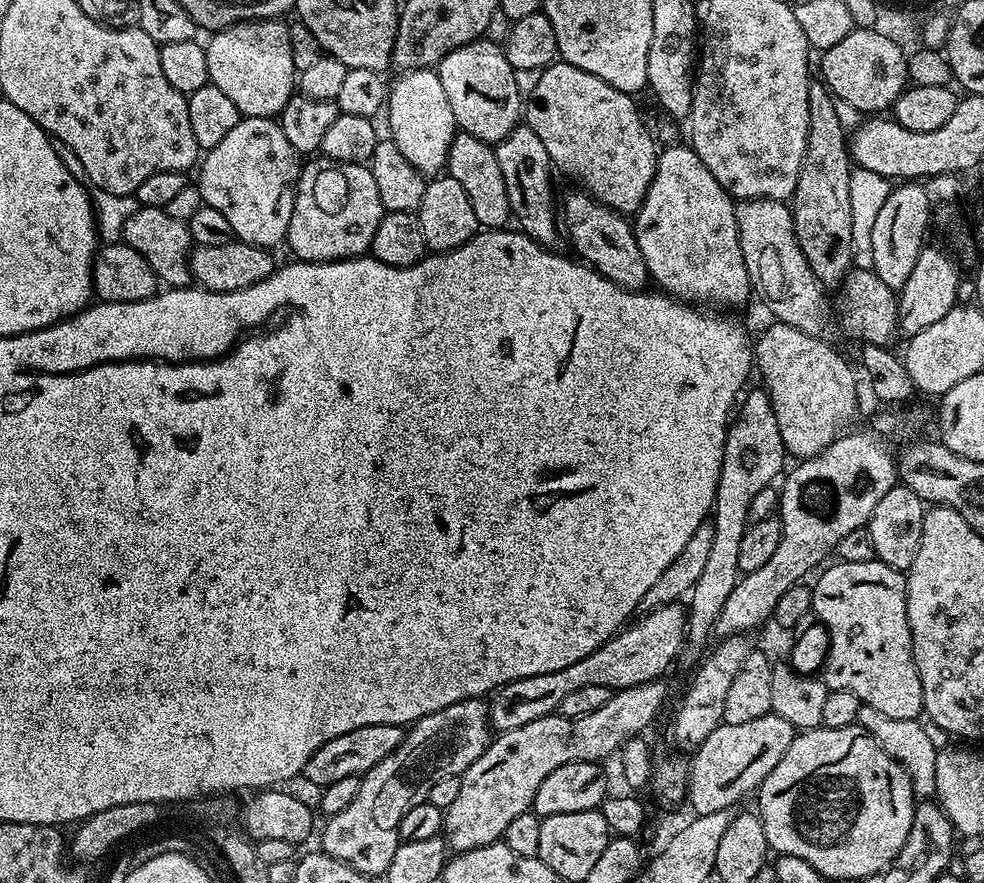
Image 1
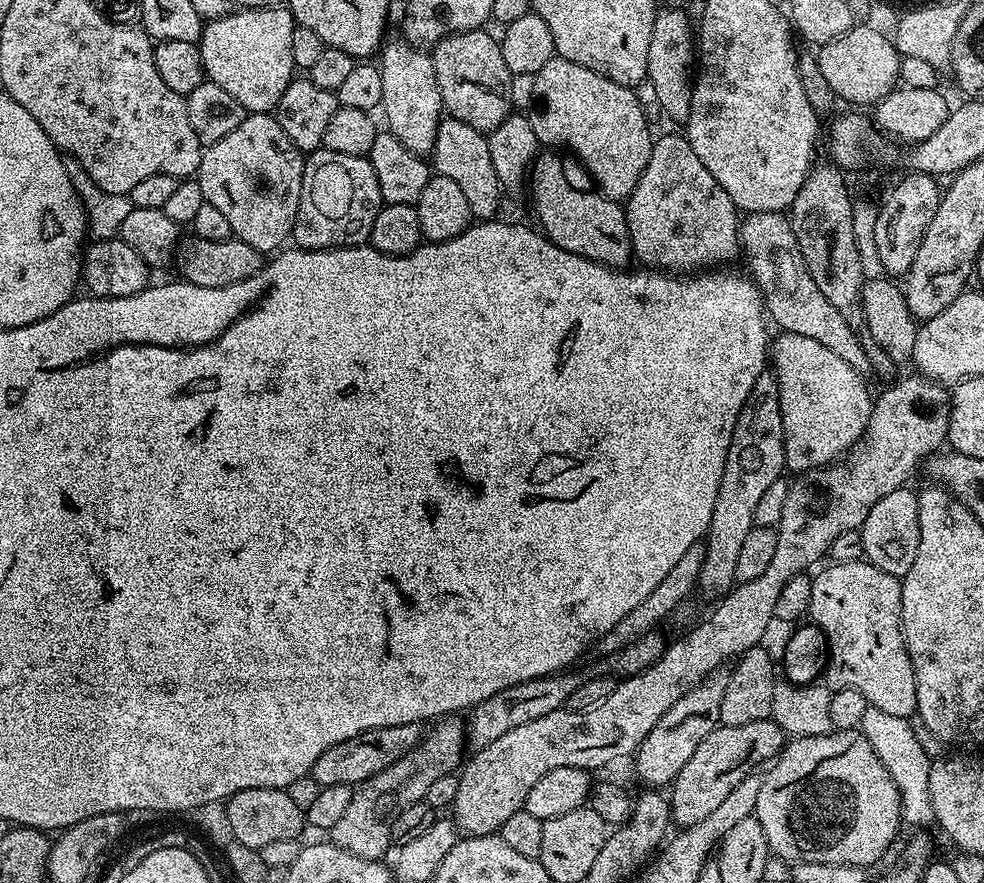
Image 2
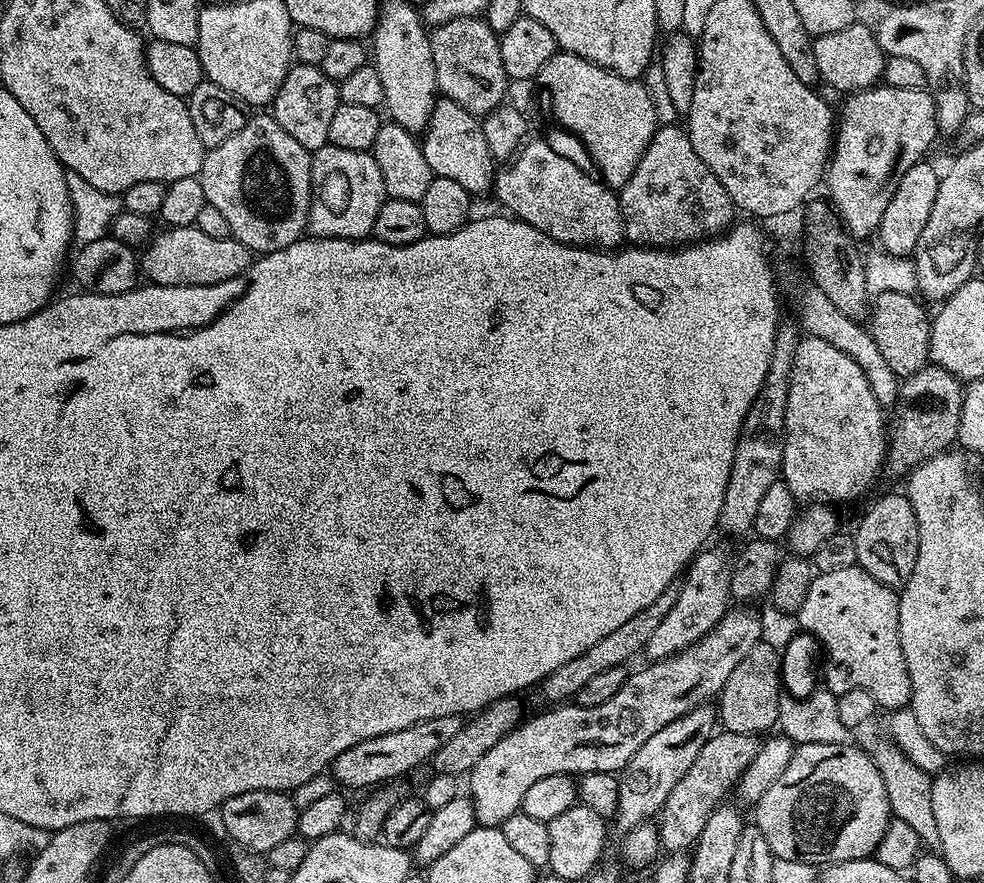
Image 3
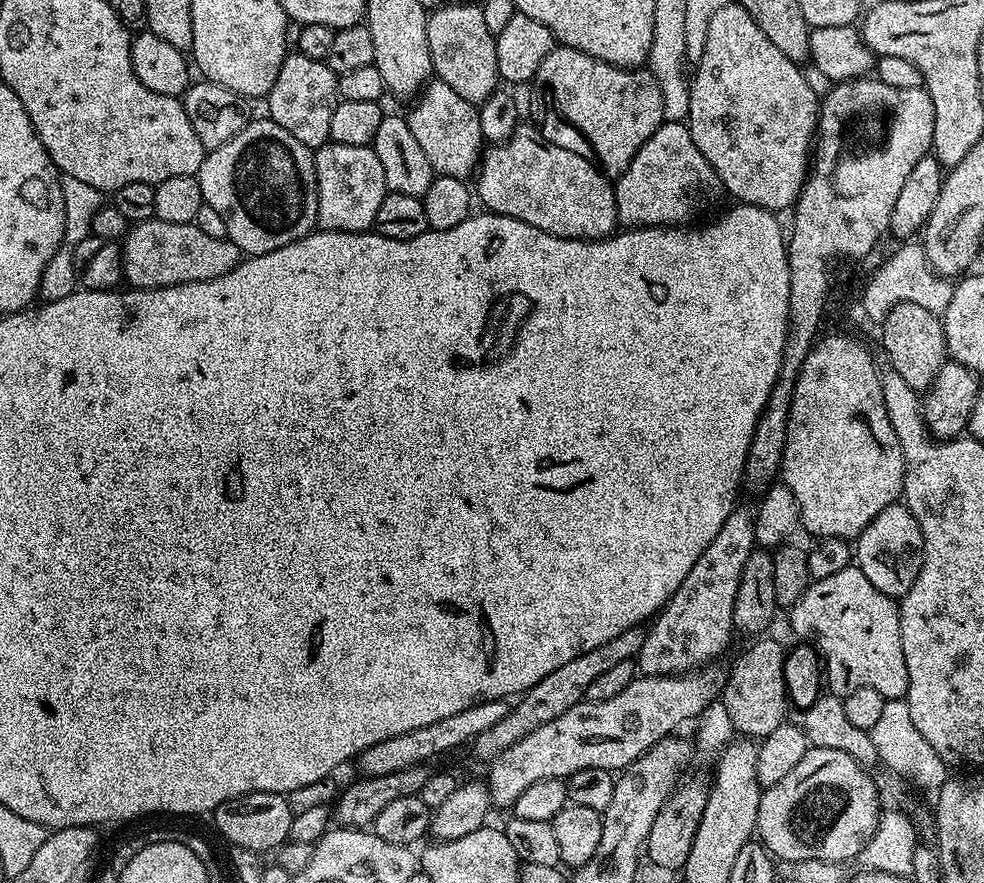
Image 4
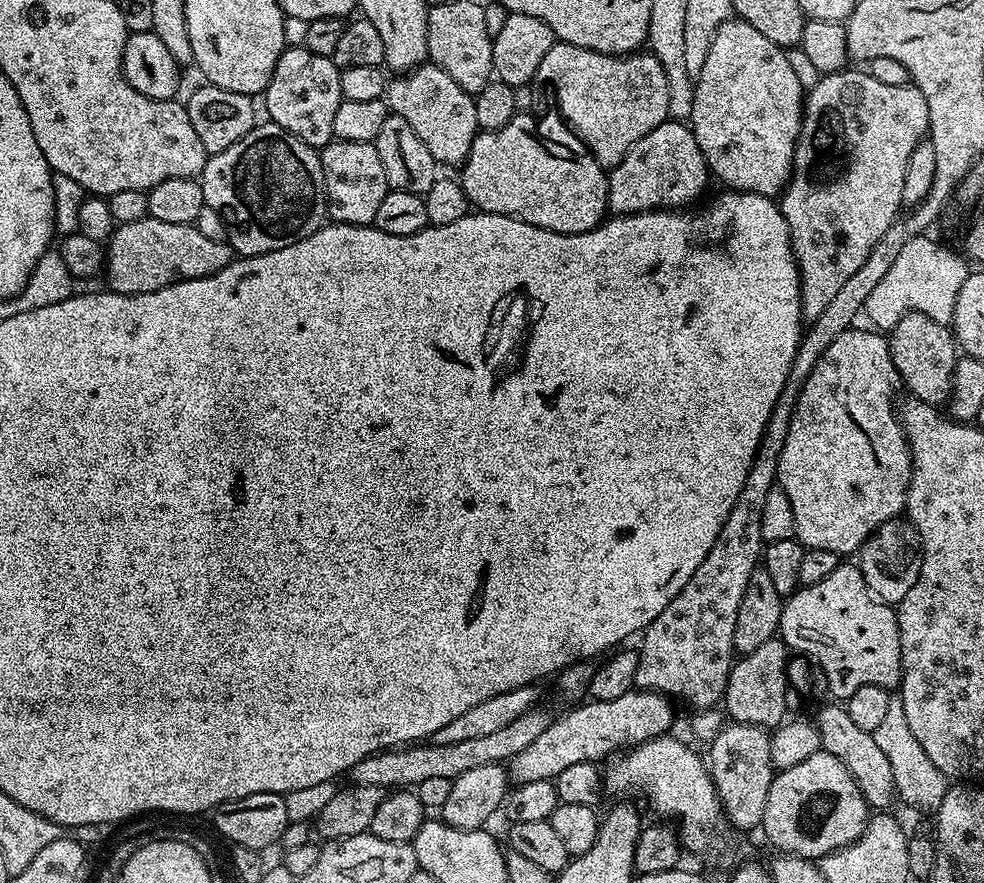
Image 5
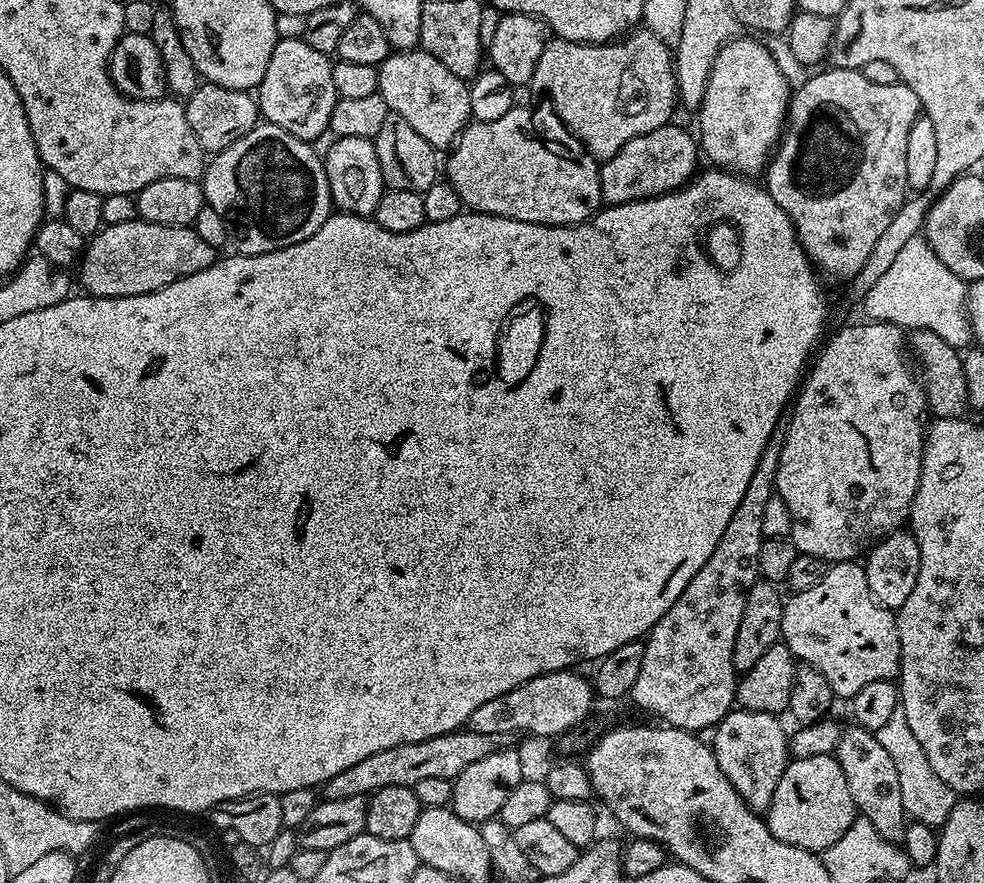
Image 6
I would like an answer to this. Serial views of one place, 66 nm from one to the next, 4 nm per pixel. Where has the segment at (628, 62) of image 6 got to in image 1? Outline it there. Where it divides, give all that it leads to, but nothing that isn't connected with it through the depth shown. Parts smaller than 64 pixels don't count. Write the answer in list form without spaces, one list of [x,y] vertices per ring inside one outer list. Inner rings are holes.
[[[553,62],[541,71],[534,90],[527,93],[522,104],[523,123],[538,134],[553,165],[566,175],[581,180],[583,191],[621,214],[635,214],[642,206],[646,190],[650,190],[650,182],[654,182],[658,155],[658,147],[632,100],[635,99],[629,93],[614,90],[614,86],[602,82],[602,78],[594,78],[594,74],[586,74],[586,70],[578,70],[578,66]]]

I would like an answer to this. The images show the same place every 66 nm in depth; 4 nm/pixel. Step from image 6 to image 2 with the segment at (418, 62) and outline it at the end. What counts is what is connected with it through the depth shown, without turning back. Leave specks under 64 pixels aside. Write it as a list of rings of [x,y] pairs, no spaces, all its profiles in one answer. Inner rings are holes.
[[[441,119],[436,141],[430,153],[430,164],[439,175],[450,178],[457,186],[462,186],[462,195],[470,202],[470,210],[477,221],[493,219],[500,208],[500,199],[506,196],[498,182],[494,162],[490,158],[487,135],[461,120]]]

